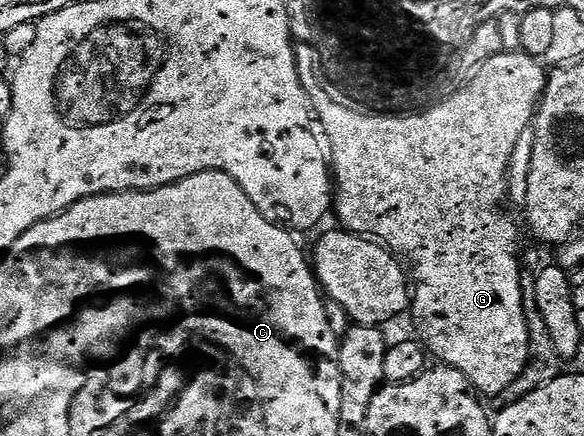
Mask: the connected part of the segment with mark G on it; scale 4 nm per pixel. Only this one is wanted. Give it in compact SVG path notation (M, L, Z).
M503 51L497 53L492 59L485 61L482 66L477 70L478 73L471 81L467 80L461 88L458 89L458 100L448 101L447 105L442 105L442 109L431 111L426 113L426 117L409 117L408 119L388 119L387 117L358 117L358 113L350 113L346 109L338 109L338 105L322 105L321 117L326 117L326 125L321 129L330 129L330 135L326 138L328 142L328 153L332 158L332 177L336 182L336 192L332 197L332 209L340 220L341 228L351 233L361 233L363 237L369 237L371 239L377 239L379 242L385 243L395 254L401 255L403 258L411 257L414 260L414 273L412 269L412 277L418 280L418 286L415 284L412 289L412 312L415 320L417 321L417 328L424 334L424 344L431 354L434 353L439 357L443 366L459 369L471 383L471 386L479 394L487 393L490 399L497 398L498 394L503 393L505 389L512 383L516 383L516 379L525 371L526 366L530 363L530 336L528 335L528 323L526 322L526 302L524 300L524 290L522 287L522 274L524 272L523 266L518 266L518 225L509 217L508 214L502 210L502 200L506 197L506 176L510 173L510 160L514 157L514 152L518 149L518 140L526 133L526 128L533 126L536 121L536 114L538 112L538 106L545 94L546 83L548 80L548 69L542 66L543 62L539 58L534 57L531 53L524 53L521 51L507 52Z

